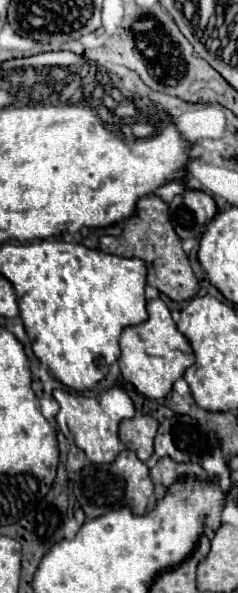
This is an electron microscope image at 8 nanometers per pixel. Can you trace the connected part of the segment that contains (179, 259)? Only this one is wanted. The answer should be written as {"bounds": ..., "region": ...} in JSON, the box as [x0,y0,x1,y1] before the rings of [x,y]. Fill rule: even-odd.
{"bounds":[108,194,198,300],"region":[[[150,194],[138,200],[136,214],[124,224],[120,236],[110,236],[108,250],[118,256],[126,258],[140,258],[146,262],[148,268],[147,284],[158,288],[172,300],[190,300],[198,292],[198,280],[190,268],[188,256],[182,250],[182,242],[172,230],[168,218],[168,206],[162,198]]]}

